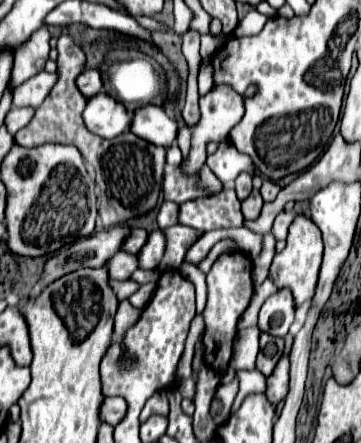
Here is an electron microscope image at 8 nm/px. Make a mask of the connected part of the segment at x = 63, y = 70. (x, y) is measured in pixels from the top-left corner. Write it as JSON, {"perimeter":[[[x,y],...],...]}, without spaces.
{"perimeter":[[[58,39],[58,79],[44,103],[36,109],[32,121],[16,133],[16,143],[22,147],[36,147],[44,143],[64,143],[74,145],[80,149],[84,161],[88,161],[96,171],[96,181],[102,191],[102,197],[106,197],[108,205],[118,213],[120,223],[126,223],[130,219],[136,219],[156,207],[160,187],[162,187],[162,173],[166,163],[166,149],[156,147],[136,135],[130,135],[128,147],[100,147],[102,139],[94,133],[90,133],[84,127],[82,121],[82,109],[86,103],[86,97],[76,87],[76,77],[84,69],[84,53],[72,39]]]}

